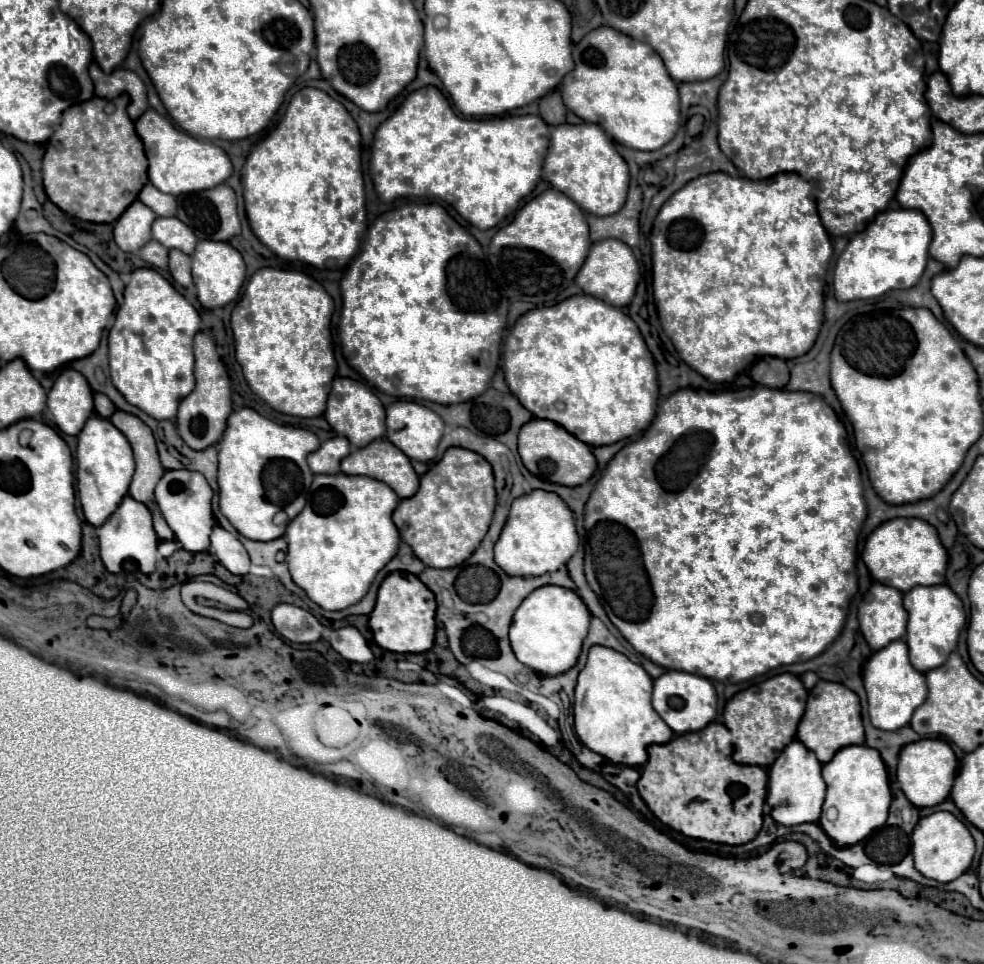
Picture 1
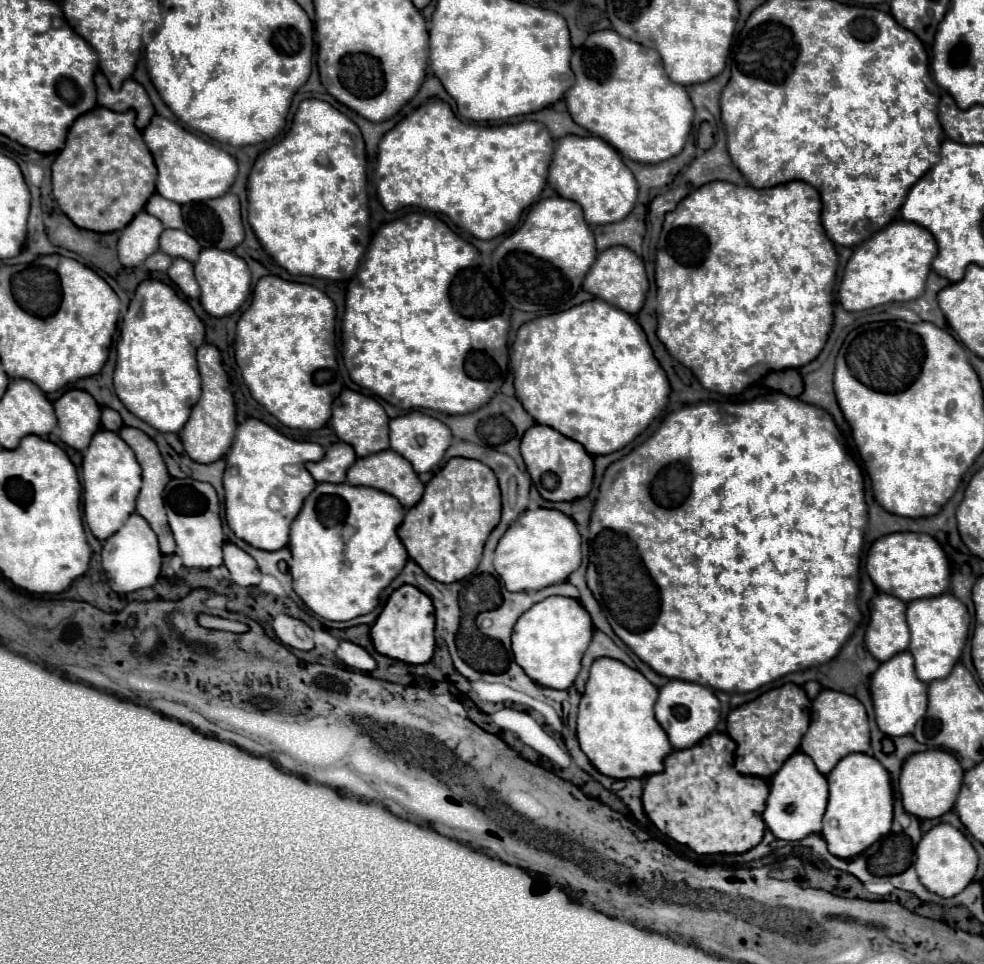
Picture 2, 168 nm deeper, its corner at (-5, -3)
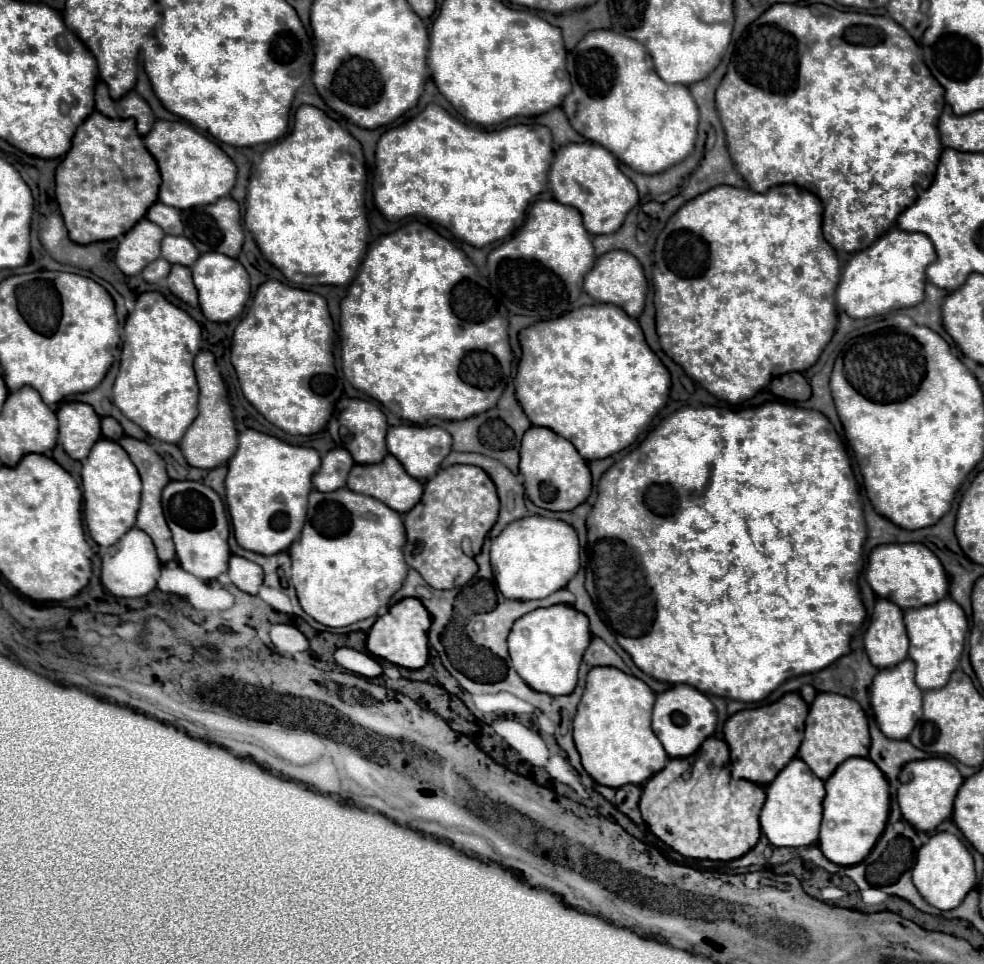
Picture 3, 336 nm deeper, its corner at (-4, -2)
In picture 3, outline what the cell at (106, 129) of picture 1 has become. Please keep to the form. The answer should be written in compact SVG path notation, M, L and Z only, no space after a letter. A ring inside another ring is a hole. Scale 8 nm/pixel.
M93 112L77 128L71 152L57 168L55 184L69 238L77 244L91 244L127 234L157 202L161 176L135 130L135 120L107 120L101 112ZM85 180L91 184L77 184Z

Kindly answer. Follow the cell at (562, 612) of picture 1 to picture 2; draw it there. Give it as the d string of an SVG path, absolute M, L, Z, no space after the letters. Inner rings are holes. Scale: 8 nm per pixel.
M546 597L532 605L516 623L512 633L512 651L516 663L538 685L552 689L568 689L578 671L582 655L592 639L594 627L588 611L572 597Z

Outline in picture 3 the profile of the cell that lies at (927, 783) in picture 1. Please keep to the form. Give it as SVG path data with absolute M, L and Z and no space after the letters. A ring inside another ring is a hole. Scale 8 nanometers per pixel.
M945 758L913 760L899 774L897 802L901 808L901 816L919 832L935 830L943 820L951 818L953 800L955 800L961 784L963 784L963 776L949 760L945 760Z

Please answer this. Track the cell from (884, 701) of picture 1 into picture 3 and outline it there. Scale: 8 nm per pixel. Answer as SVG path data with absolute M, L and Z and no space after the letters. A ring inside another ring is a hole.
M909 658L893 668L879 670L877 676L873 678L873 686L871 686L871 708L873 708L875 720L879 724L879 730L887 738L905 740L911 734L911 730L915 728L917 720L923 716L921 698L923 698L923 692L915 684L915 664L911 664Z

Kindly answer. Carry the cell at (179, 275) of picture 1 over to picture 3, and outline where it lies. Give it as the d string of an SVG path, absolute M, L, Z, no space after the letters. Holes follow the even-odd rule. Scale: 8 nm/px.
M175 264L167 276L167 286L179 300L183 300L189 306L197 306L197 292L189 268Z

